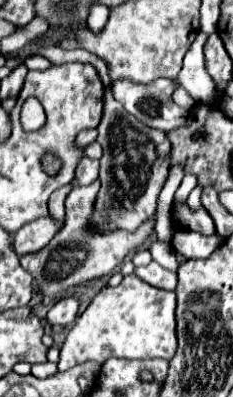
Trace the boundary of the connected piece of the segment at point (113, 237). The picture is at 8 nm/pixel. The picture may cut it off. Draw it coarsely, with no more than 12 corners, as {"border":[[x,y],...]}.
{"border":[[99,181],[75,185],[61,231],[21,267],[43,305],[111,273],[153,231],[87,231]]}

